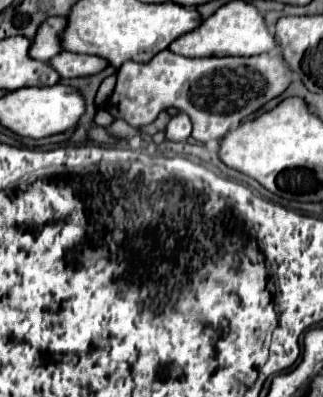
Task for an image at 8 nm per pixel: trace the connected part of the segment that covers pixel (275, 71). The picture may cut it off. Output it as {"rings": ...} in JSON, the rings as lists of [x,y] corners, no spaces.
{"rings":[[[279,48],[249,58],[185,58],[169,50],[161,50],[147,64],[125,62],[117,70],[117,84],[115,92],[107,100],[107,110],[115,118],[123,118],[127,124],[141,128],[151,124],[161,110],[177,108],[191,118],[191,136],[199,142],[207,142],[219,140],[229,130],[237,128],[243,118],[249,118],[271,98],[279,96],[289,82],[291,72],[283,62]]]}

